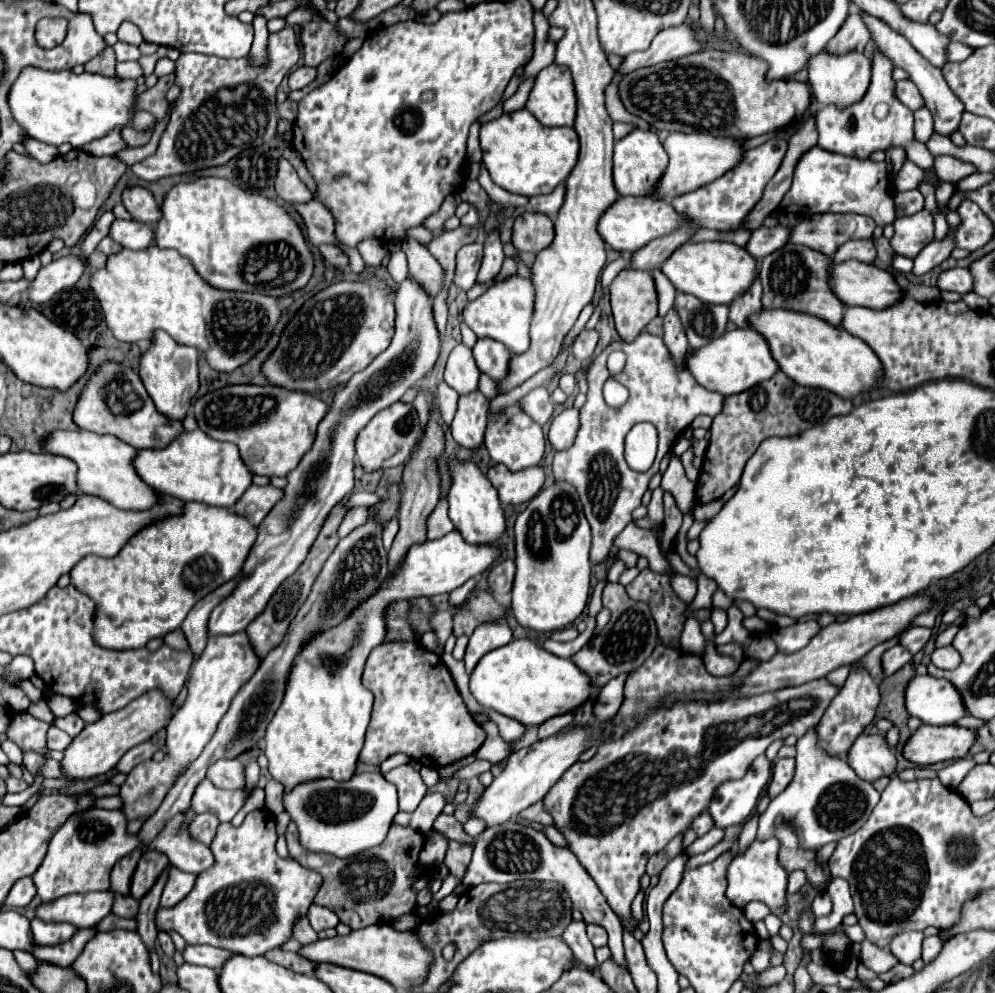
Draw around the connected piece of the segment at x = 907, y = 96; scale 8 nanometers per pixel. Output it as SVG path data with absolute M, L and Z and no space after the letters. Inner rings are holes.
M902 80L902 82L896 84L896 96L898 96L898 100L900 100L904 106L908 106L912 112L916 112L918 108L922 108L922 106L926 104L924 98L922 98L922 94L918 92L916 84L910 82L910 80Z

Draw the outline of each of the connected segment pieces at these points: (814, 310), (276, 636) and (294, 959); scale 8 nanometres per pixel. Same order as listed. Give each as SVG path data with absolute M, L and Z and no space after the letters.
M786 244L774 254L768 254L762 260L760 268L760 280L764 288L762 306L806 312L834 326L840 326L842 312L846 306L842 306L842 302L828 288L828 264L830 264L828 256L822 256L822 252L814 252L812 248L798 244Z
M346 500L338 502L338 504L332 508L332 512L328 514L328 518L326 518L326 522L324 522L324 526L322 526L322 530L320 530L320 534L318 534L318 538L316 538L316 544L310 548L308 558L306 558L306 560L300 564L300 568L298 568L292 576L288 576L288 580L284 580L282 586L274 592L274 596L270 598L270 602L268 602L266 610L262 612L262 616L258 616L258 618L246 628L246 634L250 636L250 642L252 642L252 646L254 646L254 650L256 650L256 654L258 654L260 658L264 658L266 652L270 652L270 648L274 648L274 646L282 640L282 636L286 634L286 628L290 626L290 620L296 616L298 608L304 604L306 596L310 594L310 588L312 588L312 584L314 584L314 576L318 576L322 564L326 562L326 556L330 556L330 552L332 552L334 546L338 544L338 526L340 526L340 522L344 520L346 512L348 512Z
M270 950L264 954L270 962L276 962L288 970L294 970L298 974L306 974L306 976L312 976L314 974L314 962L310 962L308 958L300 956L300 954L294 954L294 952L286 952L286 950Z

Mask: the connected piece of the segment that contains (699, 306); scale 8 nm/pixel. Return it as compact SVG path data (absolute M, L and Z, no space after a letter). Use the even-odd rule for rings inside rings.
M676 294L672 308L680 316L690 348L702 348L726 332L728 308L722 304L706 304L690 294Z

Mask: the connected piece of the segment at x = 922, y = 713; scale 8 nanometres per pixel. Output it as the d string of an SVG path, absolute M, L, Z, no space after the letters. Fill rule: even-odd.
M914 676L904 692L906 712L920 718L924 724L946 726L966 716L962 700L954 686L942 678Z

